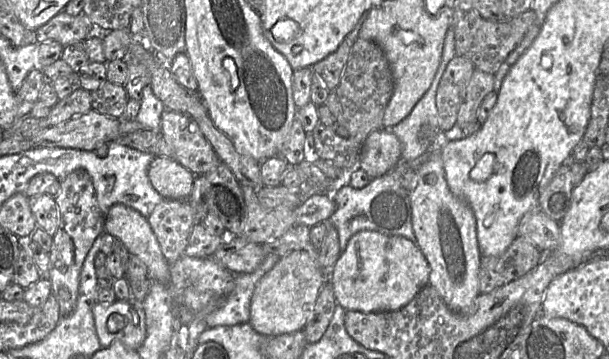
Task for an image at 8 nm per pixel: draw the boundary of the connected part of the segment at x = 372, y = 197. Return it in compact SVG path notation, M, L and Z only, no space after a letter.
M390 172L386 173L385 175L381 176L381 177L372 179L370 181L370 183L362 189L355 189L352 186L350 186L349 184L346 184L333 193L317 193L317 194L332 194L332 198L336 204L336 210L330 217L328 224L334 226L337 229L338 237L339 237L339 244L340 244L340 254L345 250L349 239L354 234L356 234L357 232L360 232L360 231L365 231L365 230L376 231L376 232L380 232L385 235L390 235L390 236L394 236L394 235L403 236L403 237L411 240L414 243L416 242L415 235L414 235L413 228L412 228L412 222L411 222L411 205L410 205L410 200L409 200L409 195L408 195L409 193L400 186L400 184L396 181L394 176L392 174L390 174Z

